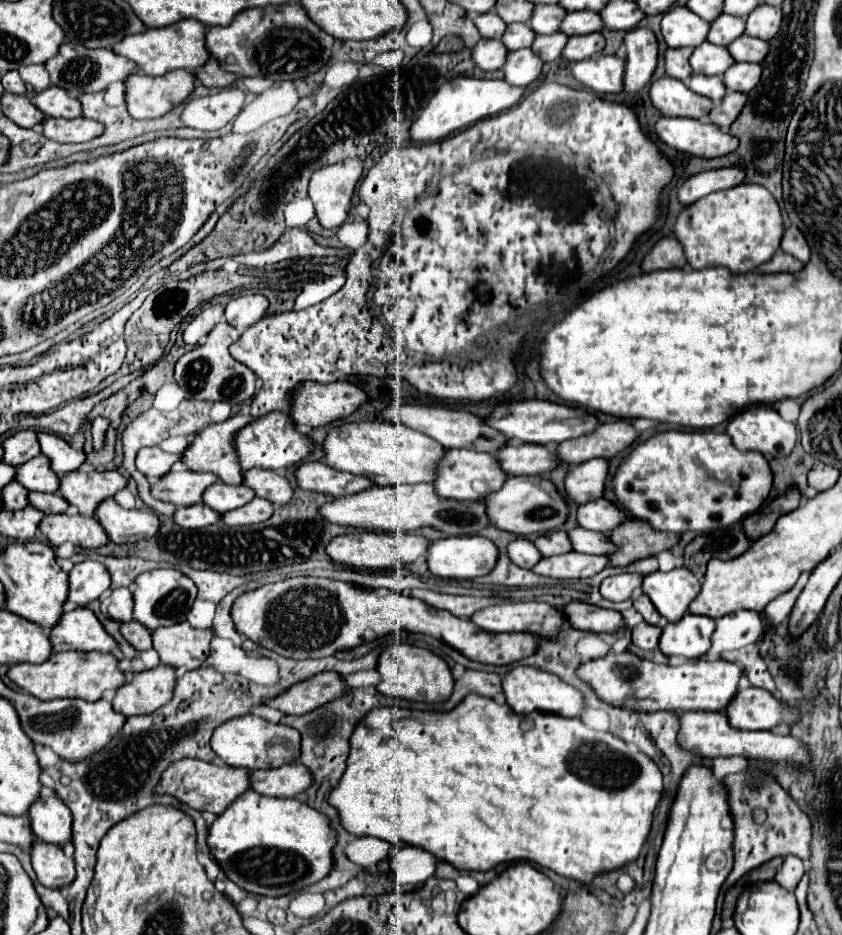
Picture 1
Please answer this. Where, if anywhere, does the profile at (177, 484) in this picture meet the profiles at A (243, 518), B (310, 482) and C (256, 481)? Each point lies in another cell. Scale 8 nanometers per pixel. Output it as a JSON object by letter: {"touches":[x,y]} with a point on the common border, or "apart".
{"A":"apart","B":"apart","C":"apart"}

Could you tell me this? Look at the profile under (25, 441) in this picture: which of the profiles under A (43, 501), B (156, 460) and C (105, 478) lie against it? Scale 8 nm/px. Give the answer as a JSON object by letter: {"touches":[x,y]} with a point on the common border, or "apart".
{"A":"apart","B":"apart","C":"apart"}

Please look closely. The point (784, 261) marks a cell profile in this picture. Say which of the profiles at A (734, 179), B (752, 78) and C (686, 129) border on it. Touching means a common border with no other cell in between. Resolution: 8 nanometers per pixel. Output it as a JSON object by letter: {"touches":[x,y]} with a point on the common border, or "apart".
{"A":"apart","B":"apart","C":"apart"}

